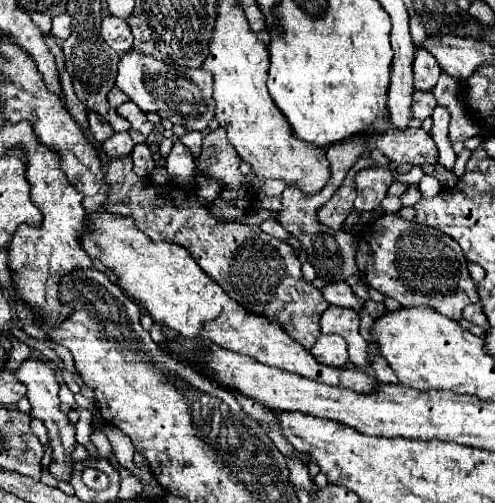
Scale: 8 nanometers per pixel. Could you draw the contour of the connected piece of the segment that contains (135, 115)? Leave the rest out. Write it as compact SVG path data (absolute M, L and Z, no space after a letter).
M131 100L123 102L123 104L117 108L117 112L119 112L125 120L131 122L133 130L139 130L139 132L145 134L145 136L149 136L153 131L153 124L147 120L145 112L143 112L135 102L131 102Z

